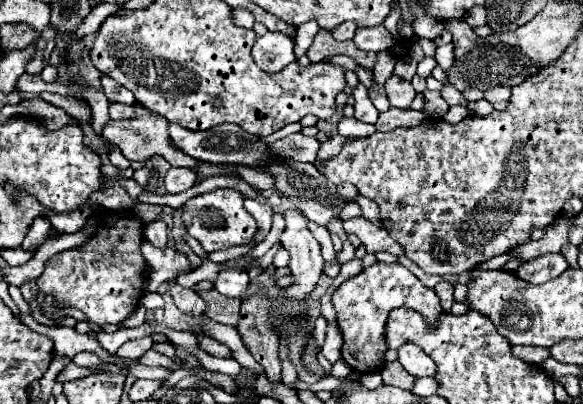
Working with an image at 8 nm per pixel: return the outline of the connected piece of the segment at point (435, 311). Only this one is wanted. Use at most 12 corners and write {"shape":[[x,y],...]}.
{"shape":[[377,262],[333,294],[343,358],[385,366],[393,308],[439,324],[439,298],[401,264]]}

